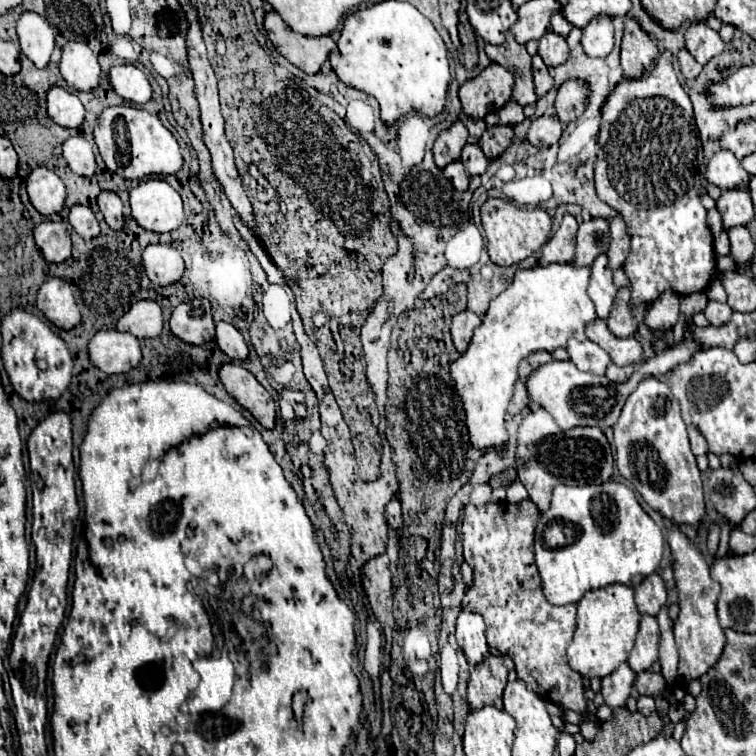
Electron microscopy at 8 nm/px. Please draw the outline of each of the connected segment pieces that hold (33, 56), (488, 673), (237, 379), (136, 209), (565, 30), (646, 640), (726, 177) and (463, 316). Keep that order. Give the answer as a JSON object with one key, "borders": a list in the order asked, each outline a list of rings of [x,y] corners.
{"borders":[[[[23,12],[17,20],[17,36],[23,54],[37,66],[45,68],[55,48],[55,34],[45,18],[37,12]]],[[[487,656],[479,664],[473,666],[467,686],[469,706],[481,708],[485,704],[493,704],[495,708],[503,708],[501,694],[507,682],[507,668],[501,656]]],[[[225,364],[219,370],[219,380],[225,386],[225,390],[245,410],[249,410],[263,428],[271,430],[275,426],[275,402],[249,370],[237,364]]],[[[143,180],[131,190],[131,216],[151,232],[171,232],[183,224],[181,196],[165,180]]],[[[557,12],[557,14],[553,16],[553,32],[557,32],[557,34],[561,34],[561,36],[567,38],[567,34],[569,34],[571,28],[573,28],[573,26],[563,18],[561,12]]],[[[643,614],[641,622],[639,622],[639,632],[637,632],[637,638],[635,638],[635,646],[633,646],[633,650],[629,654],[629,660],[627,660],[627,664],[631,666],[631,670],[635,674],[649,670],[653,666],[653,662],[659,660],[657,646],[659,646],[657,620],[655,620],[655,616]]],[[[719,150],[707,162],[705,178],[709,184],[719,186],[721,190],[739,190],[749,186],[749,174],[741,168],[739,160],[729,150]]],[[[463,310],[459,312],[457,316],[453,316],[453,322],[451,322],[451,336],[453,336],[453,344],[457,348],[459,354],[463,354],[471,342],[471,336],[473,336],[473,330],[481,324],[479,316],[471,310]]]]}

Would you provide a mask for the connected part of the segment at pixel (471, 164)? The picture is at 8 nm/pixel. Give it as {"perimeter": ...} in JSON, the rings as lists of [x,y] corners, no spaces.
{"perimeter":[[[467,144],[463,148],[461,162],[463,162],[465,172],[469,176],[481,176],[487,170],[487,166],[489,166],[489,158],[483,154],[483,150],[479,148],[479,144]]]}

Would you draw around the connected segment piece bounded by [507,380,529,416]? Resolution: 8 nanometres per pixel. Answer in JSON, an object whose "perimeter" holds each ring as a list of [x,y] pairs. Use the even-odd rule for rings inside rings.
{"perimeter":[[[517,380],[517,384],[515,384],[515,390],[513,390],[513,398],[511,398],[511,402],[509,402],[509,408],[507,408],[507,412],[513,416],[513,414],[519,414],[525,406],[529,404],[529,396],[527,396],[527,388],[525,388],[525,384],[521,382],[521,380]]]}

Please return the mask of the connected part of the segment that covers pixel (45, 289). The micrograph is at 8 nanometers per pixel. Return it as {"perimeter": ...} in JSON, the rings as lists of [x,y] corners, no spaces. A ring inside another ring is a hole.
{"perimeter":[[[47,278],[37,294],[37,308],[57,328],[71,330],[81,322],[79,308],[75,304],[71,286],[59,278]]]}

